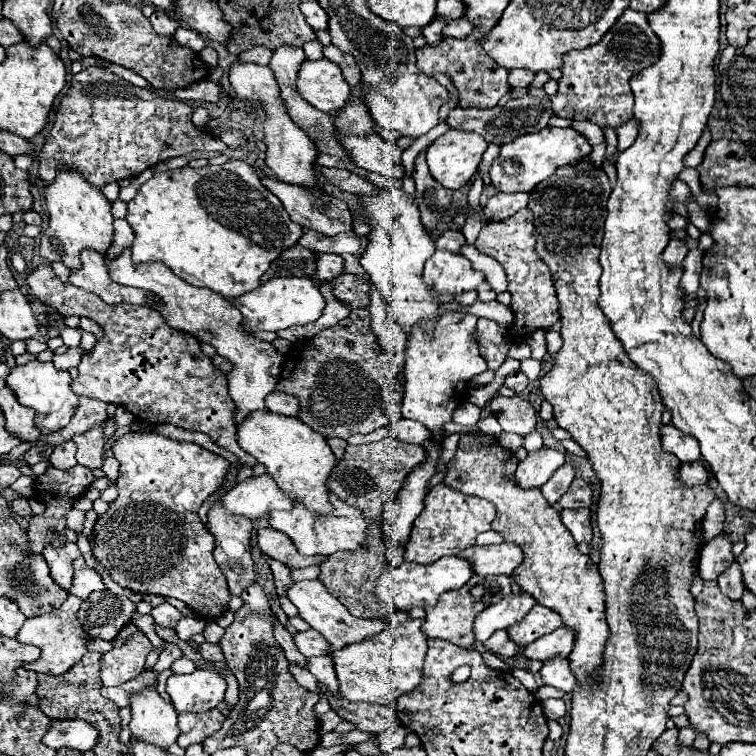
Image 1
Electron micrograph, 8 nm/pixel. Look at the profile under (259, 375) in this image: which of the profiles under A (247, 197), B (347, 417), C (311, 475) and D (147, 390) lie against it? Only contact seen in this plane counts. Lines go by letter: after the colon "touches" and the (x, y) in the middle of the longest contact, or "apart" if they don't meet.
A: touches (176, 275)
B: touches (280, 372)
C: touches (250, 414)
D: touches (173, 327)

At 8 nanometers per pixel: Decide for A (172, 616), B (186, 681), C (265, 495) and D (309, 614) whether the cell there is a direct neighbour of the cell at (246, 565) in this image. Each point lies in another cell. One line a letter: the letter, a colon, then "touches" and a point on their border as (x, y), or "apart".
A: apart
B: apart
C: touches (233, 513)
D: apart

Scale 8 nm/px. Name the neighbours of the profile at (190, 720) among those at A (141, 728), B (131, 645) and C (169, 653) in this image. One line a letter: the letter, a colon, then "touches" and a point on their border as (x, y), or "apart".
A: touches (178, 727)
B: apart
C: apart

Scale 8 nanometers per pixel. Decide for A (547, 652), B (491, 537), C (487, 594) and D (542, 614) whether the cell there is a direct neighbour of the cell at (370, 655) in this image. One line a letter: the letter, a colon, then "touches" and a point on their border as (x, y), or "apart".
A: apart
B: apart
C: touches (422, 629)
D: apart

